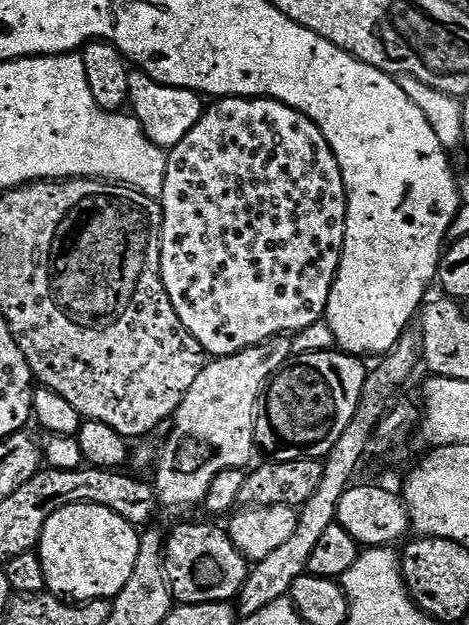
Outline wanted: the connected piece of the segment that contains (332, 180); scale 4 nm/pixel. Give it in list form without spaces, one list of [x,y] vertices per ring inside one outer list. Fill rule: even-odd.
[[[223,96],[215,99],[213,103],[205,109],[202,117],[192,127],[192,130],[186,133],[184,138],[180,139],[178,145],[169,149],[166,158],[164,190],[160,197],[160,203],[162,206],[162,281],[164,282],[164,290],[168,290],[168,298],[176,310],[180,322],[184,322],[188,334],[192,334],[192,338],[196,338],[196,342],[200,342],[200,346],[206,351],[207,357],[217,358],[219,356],[231,356],[240,350],[248,350],[260,342],[270,340],[274,336],[285,336],[304,330],[308,326],[319,323],[319,321],[325,317],[326,307],[328,306],[328,294],[332,294],[332,282],[338,273],[340,258],[344,250],[344,234],[346,233],[346,187],[344,186],[344,178],[342,177],[340,166],[336,162],[336,158],[332,154],[332,150],[328,146],[324,134],[304,114],[300,114],[295,108],[289,108],[286,104],[281,104],[278,100],[247,98],[245,96]]]

